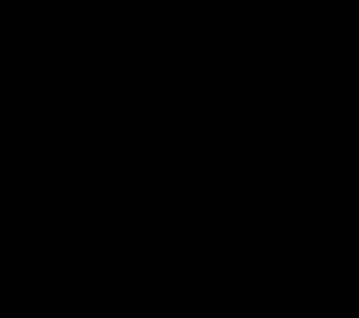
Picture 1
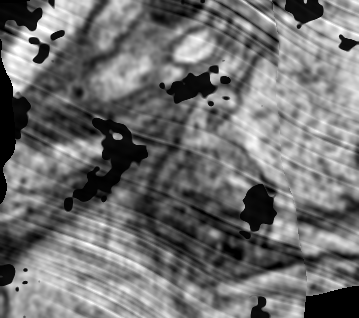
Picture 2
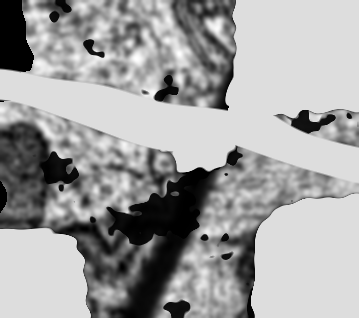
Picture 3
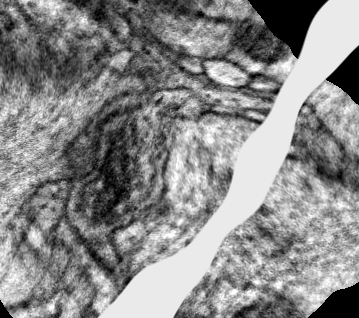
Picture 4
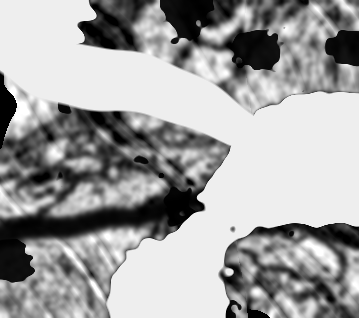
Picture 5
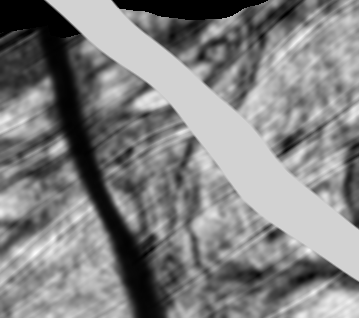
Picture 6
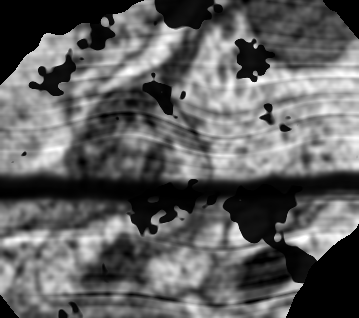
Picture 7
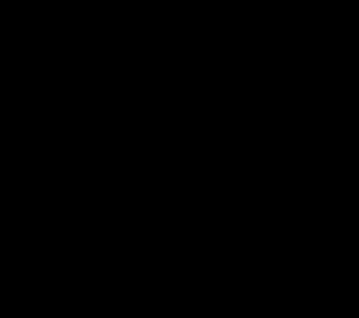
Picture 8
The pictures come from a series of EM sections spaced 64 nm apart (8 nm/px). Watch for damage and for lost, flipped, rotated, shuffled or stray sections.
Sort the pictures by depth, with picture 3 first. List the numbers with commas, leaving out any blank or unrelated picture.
3, 6, 5, 4, 2, 7

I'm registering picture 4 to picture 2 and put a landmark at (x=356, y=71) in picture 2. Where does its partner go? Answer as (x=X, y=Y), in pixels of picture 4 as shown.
(x=330, y=280)

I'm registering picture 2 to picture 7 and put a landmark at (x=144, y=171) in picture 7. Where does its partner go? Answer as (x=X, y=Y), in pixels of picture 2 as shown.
(x=197, y=209)

